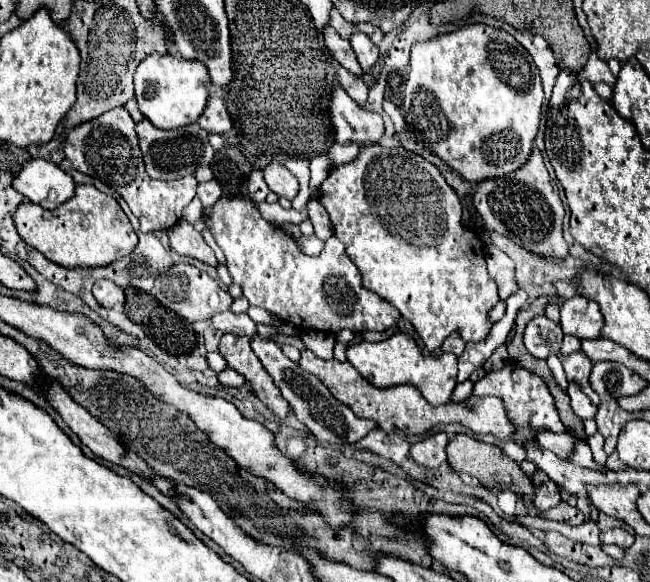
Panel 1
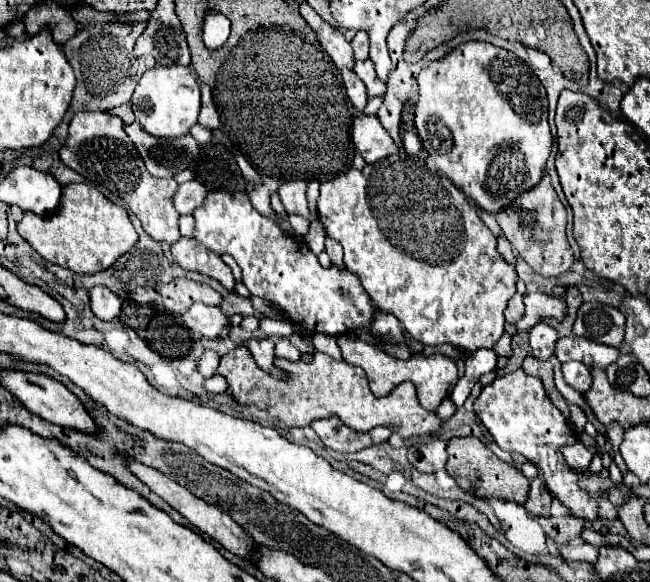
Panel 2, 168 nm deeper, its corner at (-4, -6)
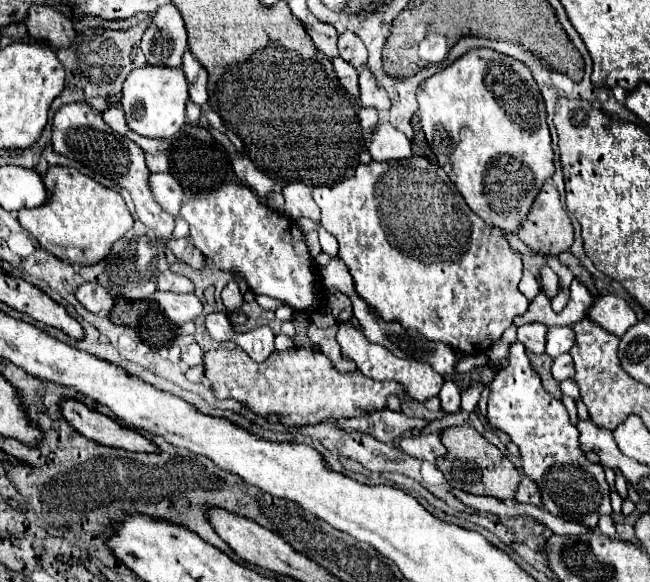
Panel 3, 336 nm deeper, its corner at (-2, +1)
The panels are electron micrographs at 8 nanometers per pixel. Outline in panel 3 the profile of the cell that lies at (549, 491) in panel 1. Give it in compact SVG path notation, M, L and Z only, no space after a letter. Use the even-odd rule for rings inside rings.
M528 476L522 478L518 492L516 492L516 502L524 502L524 504L534 504L534 506L542 506L542 498L540 498L540 488L536 486L534 480L530 480Z

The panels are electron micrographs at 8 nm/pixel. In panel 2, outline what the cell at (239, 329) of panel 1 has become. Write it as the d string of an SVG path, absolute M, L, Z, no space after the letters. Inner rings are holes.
M194 303L186 313L182 313L184 325L202 337L216 339L218 333L228 325L228 317L218 309L204 303Z

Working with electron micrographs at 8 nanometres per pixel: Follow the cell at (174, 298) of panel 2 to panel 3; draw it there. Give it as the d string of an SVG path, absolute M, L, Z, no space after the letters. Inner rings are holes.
M166 270L166 272L162 272L162 274L158 276L158 290L162 290L162 292L190 294L190 292L194 292L194 284L192 284L192 280L188 280L188 278Z

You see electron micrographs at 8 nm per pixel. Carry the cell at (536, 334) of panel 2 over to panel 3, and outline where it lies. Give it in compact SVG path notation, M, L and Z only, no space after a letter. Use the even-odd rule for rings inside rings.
M526 324L518 328L518 340L526 346L528 352L542 354L546 350L546 336L548 328L544 324Z

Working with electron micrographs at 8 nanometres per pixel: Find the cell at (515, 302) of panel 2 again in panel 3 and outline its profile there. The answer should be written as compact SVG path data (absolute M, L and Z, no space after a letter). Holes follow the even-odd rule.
M520 342L510 344L506 368L496 372L490 382L486 418L492 428L506 432L520 448L522 470L540 486L542 504L550 514L596 528L598 518L612 512L610 486L604 482L602 466L588 462L580 452L578 428L570 424L564 404L544 390Z

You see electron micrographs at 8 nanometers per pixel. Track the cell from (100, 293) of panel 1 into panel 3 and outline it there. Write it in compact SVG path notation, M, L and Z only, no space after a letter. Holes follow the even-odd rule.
M84 282L78 290L76 290L76 298L80 300L82 306L86 306L90 312L98 314L98 316L106 316L110 314L114 300L108 294L108 290L96 282Z

